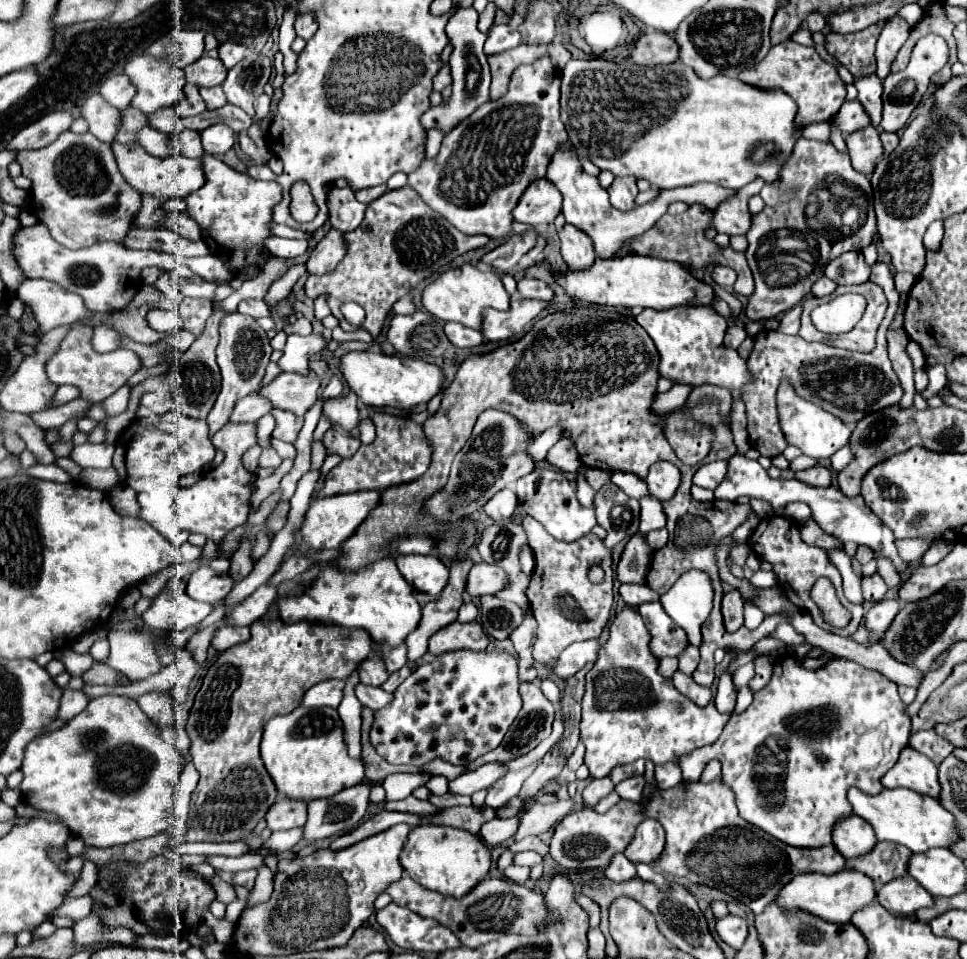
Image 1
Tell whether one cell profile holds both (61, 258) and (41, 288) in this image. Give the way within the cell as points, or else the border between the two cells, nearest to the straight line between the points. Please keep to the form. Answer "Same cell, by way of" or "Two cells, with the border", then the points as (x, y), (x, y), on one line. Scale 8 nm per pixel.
Two cells, with the border (26, 278), (48, 279), (58, 283), (67, 291), (80, 295), (80, 298), (83, 298), (85, 307), (93, 312)

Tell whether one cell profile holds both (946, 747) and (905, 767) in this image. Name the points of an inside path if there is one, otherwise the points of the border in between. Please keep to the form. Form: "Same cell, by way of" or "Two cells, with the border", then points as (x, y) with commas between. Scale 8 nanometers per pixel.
Two cells, with the border (908, 746), (911, 746), (921, 755), (925, 755), (925, 757), (931, 759), (938, 766)

